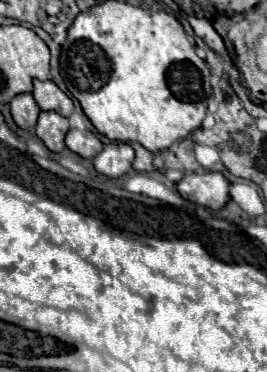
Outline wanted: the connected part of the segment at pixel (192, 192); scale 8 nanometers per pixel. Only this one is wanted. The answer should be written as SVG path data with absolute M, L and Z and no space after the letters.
M220 172L186 174L186 178L176 184L176 188L182 194L182 198L212 210L224 208L226 202L230 200L230 192L228 192L230 182Z

